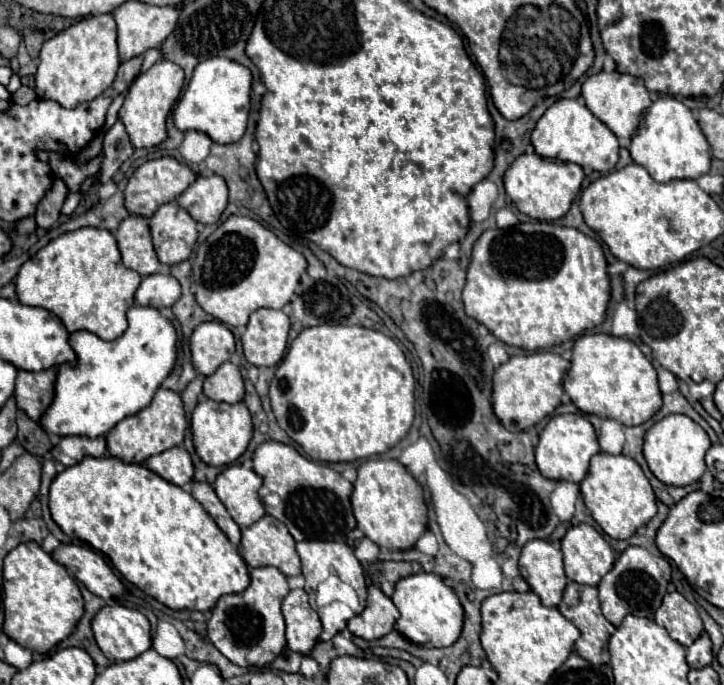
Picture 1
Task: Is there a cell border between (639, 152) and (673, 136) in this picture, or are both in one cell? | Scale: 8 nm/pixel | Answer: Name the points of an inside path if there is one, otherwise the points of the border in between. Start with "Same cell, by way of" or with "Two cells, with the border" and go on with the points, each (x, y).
Same cell, by way of (657, 147)

